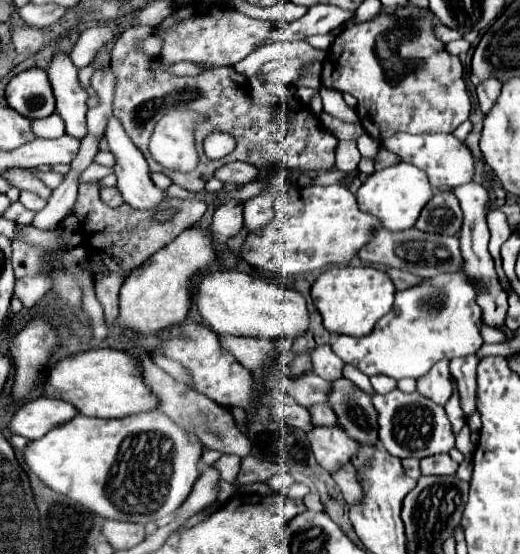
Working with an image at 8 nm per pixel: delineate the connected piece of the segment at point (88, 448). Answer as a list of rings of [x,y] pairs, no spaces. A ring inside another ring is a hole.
[[[153,410],[121,420],[87,418],[79,414],[43,438],[29,442],[25,462],[45,486],[91,512],[111,520],[147,524],[173,514],[185,502],[199,478],[197,464],[201,454],[201,442],[191,442],[187,432],[169,420],[169,416]],[[125,438],[127,452],[123,458],[119,446]]]

